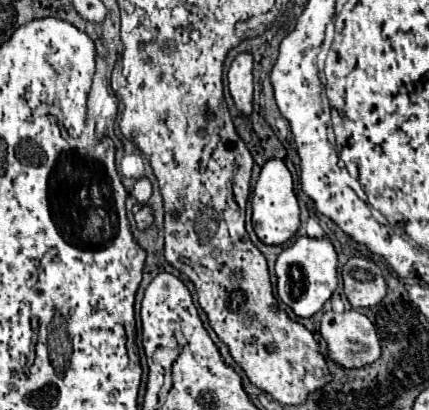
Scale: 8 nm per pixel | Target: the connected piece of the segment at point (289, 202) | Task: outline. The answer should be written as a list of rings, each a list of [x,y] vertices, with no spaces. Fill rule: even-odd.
[[[268,159],[260,171],[252,193],[252,225],[258,239],[266,245],[286,243],[300,227],[300,209],[298,199],[294,195],[292,175],[282,159]]]

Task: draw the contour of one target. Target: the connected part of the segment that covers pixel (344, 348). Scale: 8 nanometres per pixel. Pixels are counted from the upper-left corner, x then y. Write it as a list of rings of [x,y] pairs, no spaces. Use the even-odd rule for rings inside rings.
[[[326,311],[320,323],[322,323],[320,331],[328,343],[330,357],[334,361],[340,361],[344,367],[364,367],[364,365],[374,363],[380,357],[382,347],[378,341],[378,333],[366,315],[358,311],[346,311],[346,313]]]

